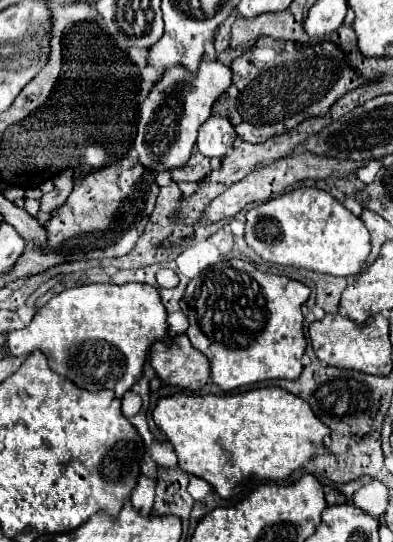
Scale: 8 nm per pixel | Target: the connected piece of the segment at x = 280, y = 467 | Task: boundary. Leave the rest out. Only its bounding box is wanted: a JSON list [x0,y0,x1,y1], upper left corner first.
[152,386,330,498]

